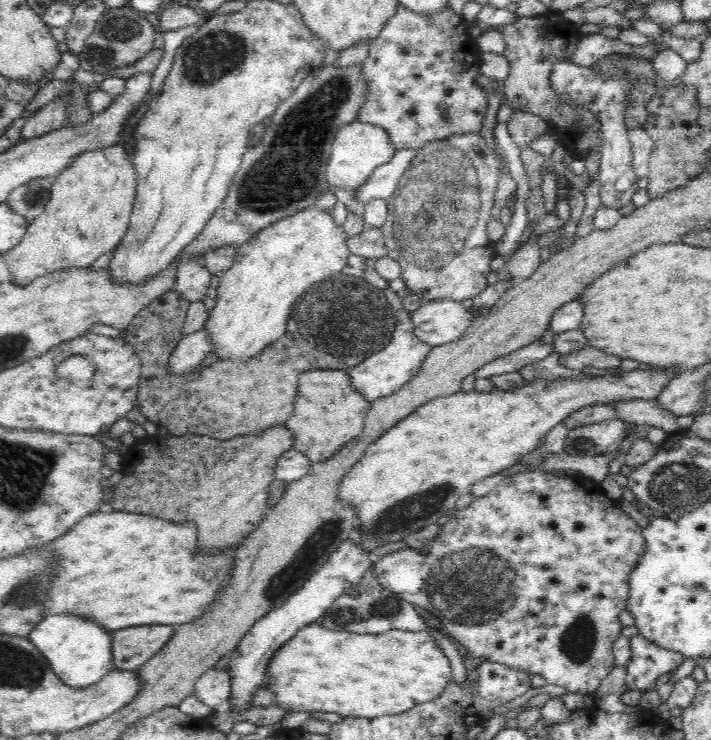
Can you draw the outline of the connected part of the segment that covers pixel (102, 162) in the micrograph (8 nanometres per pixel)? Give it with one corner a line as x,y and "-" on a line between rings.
112,145
77,156
68,168
54,178
45,212
29,222
20,244
1,254
5,258
5,266
9,268
10,281
15,285
23,286
40,276
64,268
87,268
100,256
113,250
128,230
136,200
136,183
136,171
130,154
126,153
122,146

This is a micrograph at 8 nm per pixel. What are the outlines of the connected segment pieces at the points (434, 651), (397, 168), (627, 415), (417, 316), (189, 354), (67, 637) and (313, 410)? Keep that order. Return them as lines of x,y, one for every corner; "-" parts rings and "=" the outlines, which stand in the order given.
320,621
308,623
298,630
293,637
284,641
282,646
279,646
277,651
274,652
269,663
270,666
268,666
265,681
268,681
268,685
270,685
269,690
275,694
276,706
284,710
296,712
336,712
336,714
340,714
342,717
374,718
382,715
400,714
401,712
409,711
415,704
422,704
423,702
437,699
445,687
453,681
449,658
441,648
435,645
434,639
427,632
408,632
406,630
392,629
380,634
358,634
328,629
=
419,149
396,150
390,161
381,164
372,171
372,174
366,179
366,184
362,184
360,188
353,190
356,200
366,203
375,199
387,201
388,198
392,197
392,194
395,194
396,188
398,188
398,184
400,184
400,177
410,166
416,151
419,151
=
626,399
605,405
611,406
619,419
626,423
655,426
666,433
676,433
681,429
677,416
660,408
653,400
=
436,299
424,301
411,312
414,335
431,347
454,342
472,326
474,316
460,301
=
202,328
200,331
182,337
169,356
167,368
173,374
188,374
199,365
212,350
212,335
=
48,616
36,624
27,636
46,657
56,677
68,687
93,686
116,669
113,664
111,631
95,622
76,616
=
311,368
301,372
294,410
285,422
293,434
292,448
304,453
312,462
329,459
362,432
364,417
370,409
371,402
356,392
347,371

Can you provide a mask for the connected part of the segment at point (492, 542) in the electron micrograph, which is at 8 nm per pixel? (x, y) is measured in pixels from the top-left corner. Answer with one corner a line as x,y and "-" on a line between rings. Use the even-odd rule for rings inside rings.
528,471
508,475
497,484
486,496
479,496
465,508
455,512
455,515
442,526
441,532
432,540
428,540
423,549
408,548
398,550
375,558
373,562
374,575
378,583
391,590
398,597
410,602
415,607
421,607
438,617
443,624
444,632
470,653
473,658
484,658
485,661
504,664
530,675
541,675
547,684
566,688
571,693
591,695
600,687
604,678
612,672
613,644
621,634
622,623
619,615
626,610
630,596
629,583
632,570
640,564
644,556
645,541
642,537
642,527
620,507
620,501
606,496
602,484
588,479
582,474
569,473
567,477
554,476
548,471

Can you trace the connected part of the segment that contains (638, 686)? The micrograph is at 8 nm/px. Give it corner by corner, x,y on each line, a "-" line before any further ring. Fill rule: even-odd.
640,635
629,639
631,657
625,665
628,674
624,690
650,691
660,676
671,673
684,660
679,652
660,648

